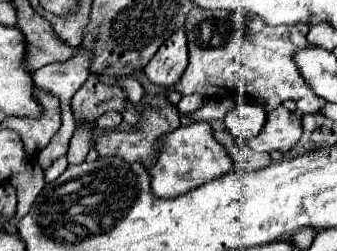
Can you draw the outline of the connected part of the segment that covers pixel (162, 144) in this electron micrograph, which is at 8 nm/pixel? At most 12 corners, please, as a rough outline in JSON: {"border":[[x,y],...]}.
{"border":[[209,123],[161,135],[141,163],[157,197],[181,197],[231,169]]}

